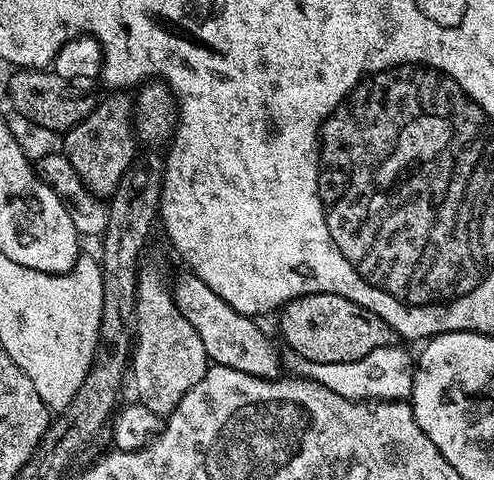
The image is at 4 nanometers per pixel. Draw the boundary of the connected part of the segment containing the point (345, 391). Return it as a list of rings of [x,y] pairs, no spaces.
[[[400,344],[374,348],[370,356],[362,356],[362,360],[354,360],[346,364],[318,364],[305,358],[295,356],[287,359],[289,371],[297,375],[311,378],[313,382],[322,384],[343,398],[351,398],[353,402],[379,400],[382,402],[402,402],[411,399],[414,384],[414,358],[400,347]]]

